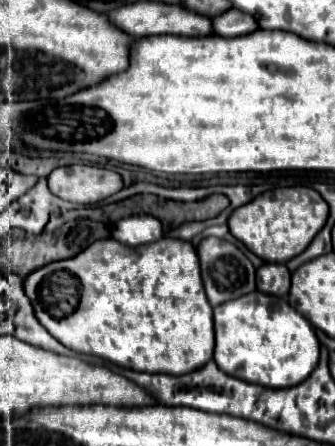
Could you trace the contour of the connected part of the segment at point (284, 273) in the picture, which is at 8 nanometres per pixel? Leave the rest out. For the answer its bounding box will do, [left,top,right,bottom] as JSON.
[258,263,290,297]

